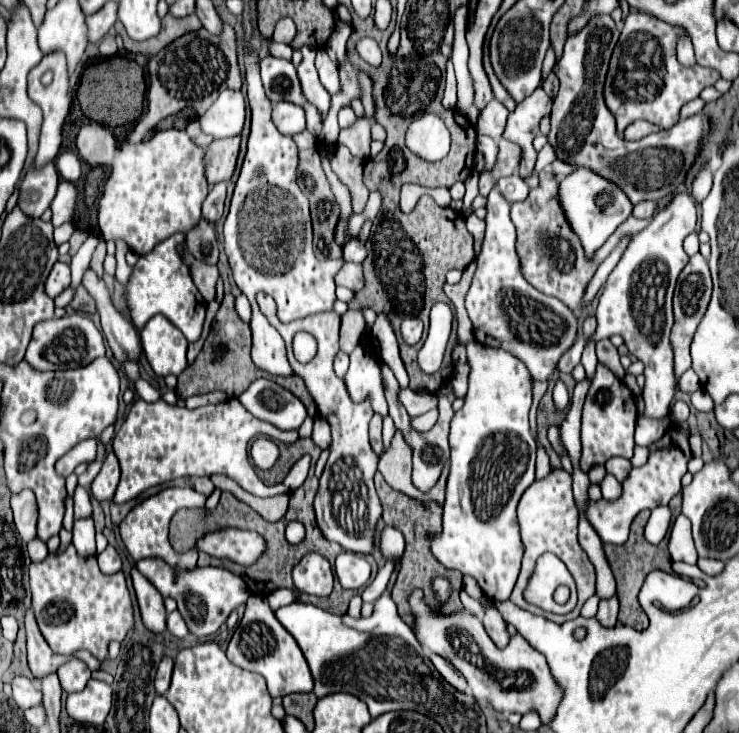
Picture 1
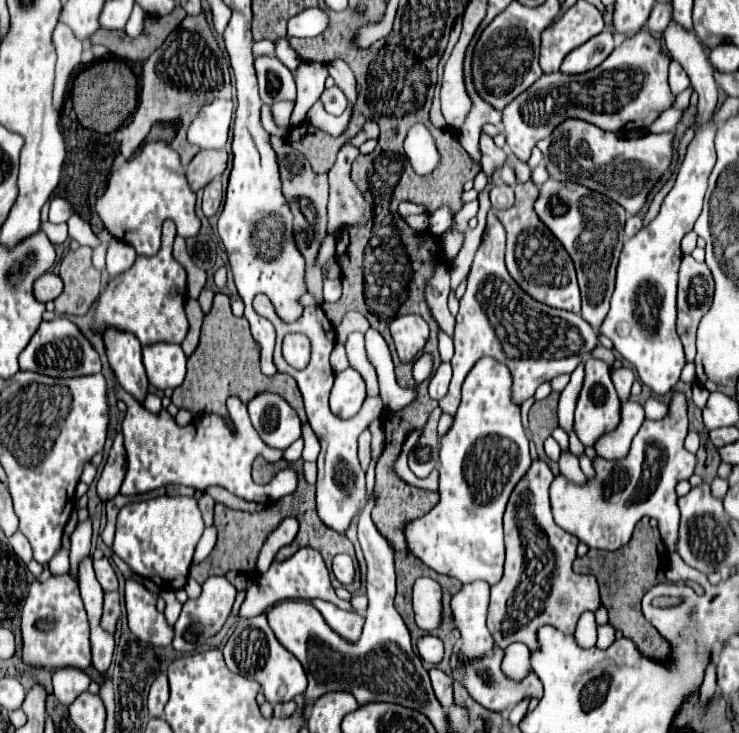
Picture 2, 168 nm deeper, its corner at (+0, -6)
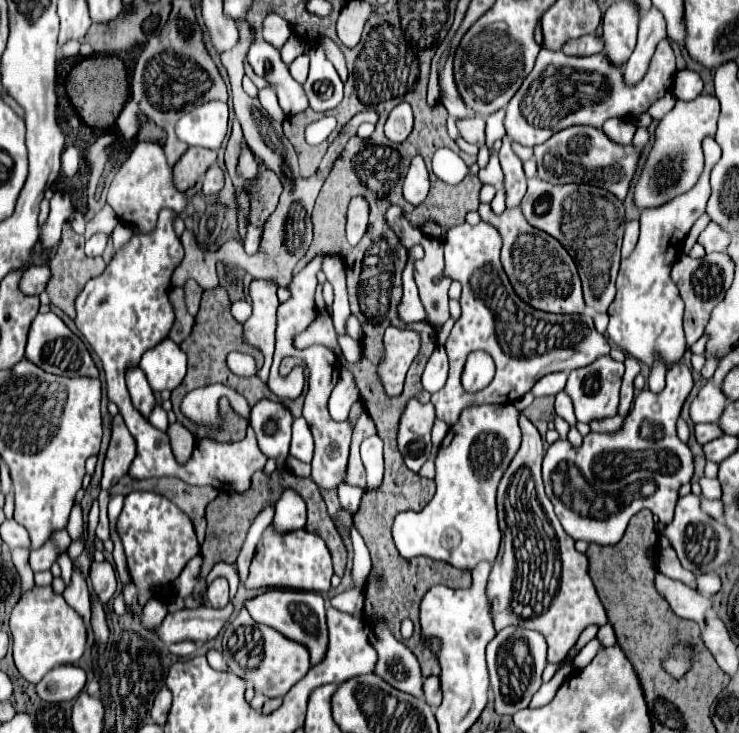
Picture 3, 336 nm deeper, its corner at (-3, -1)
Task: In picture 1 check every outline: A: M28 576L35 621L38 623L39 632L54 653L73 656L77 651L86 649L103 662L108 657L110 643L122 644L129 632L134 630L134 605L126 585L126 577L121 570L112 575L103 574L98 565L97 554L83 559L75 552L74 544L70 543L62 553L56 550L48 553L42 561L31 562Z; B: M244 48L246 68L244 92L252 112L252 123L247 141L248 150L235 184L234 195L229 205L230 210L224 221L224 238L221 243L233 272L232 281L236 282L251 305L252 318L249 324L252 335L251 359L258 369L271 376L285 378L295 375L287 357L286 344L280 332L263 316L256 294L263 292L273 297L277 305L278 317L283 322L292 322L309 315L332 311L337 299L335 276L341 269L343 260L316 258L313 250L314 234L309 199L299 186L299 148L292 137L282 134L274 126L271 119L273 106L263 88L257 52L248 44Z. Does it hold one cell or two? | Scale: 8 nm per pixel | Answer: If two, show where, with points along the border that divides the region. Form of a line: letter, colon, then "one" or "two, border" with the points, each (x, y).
A: one
B: one

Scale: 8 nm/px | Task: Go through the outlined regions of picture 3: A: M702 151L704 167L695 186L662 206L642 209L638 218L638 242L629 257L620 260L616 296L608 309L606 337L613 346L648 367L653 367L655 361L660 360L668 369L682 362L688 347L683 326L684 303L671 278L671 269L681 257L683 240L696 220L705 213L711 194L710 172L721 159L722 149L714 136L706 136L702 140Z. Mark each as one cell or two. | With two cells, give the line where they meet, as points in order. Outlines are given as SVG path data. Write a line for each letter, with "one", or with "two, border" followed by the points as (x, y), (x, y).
A: one

